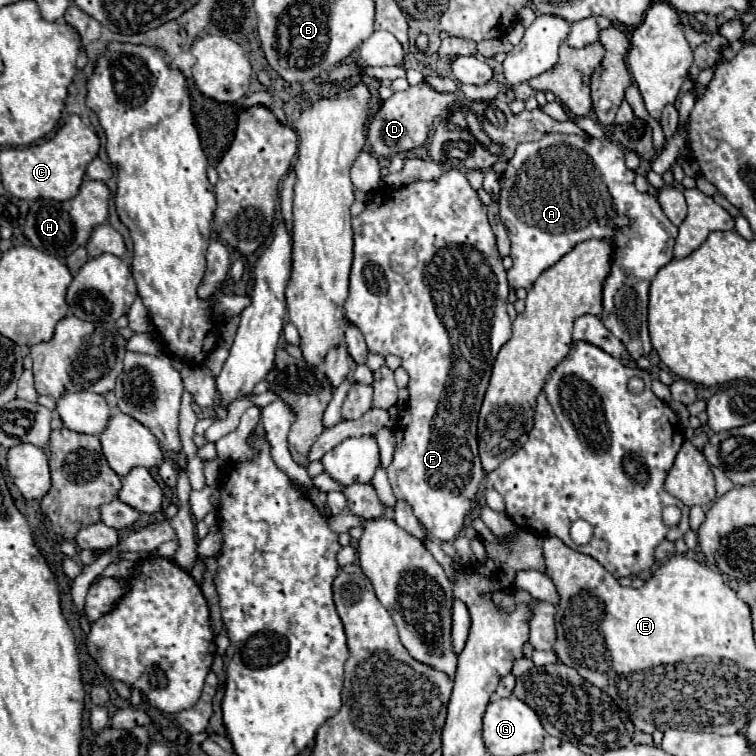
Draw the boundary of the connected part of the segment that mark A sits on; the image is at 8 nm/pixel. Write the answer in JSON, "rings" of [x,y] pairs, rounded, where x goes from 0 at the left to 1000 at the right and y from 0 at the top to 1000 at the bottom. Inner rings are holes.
{"rings":[[[729,177],[718,180],[710,188],[684,193],[681,206],[673,212],[663,233],[660,254],[660,286],[671,302],[679,328],[679,357],[673,357],[671,362],[673,378],[679,381],[700,384],[718,357],[731,352],[742,341],[742,336],[750,336],[771,317],[792,315],[808,320],[808,360],[798,373],[795,423],[824,452],[835,476],[845,476],[848,471],[858,471],[861,466],[861,452],[856,442],[858,376],[872,360],[872,354],[890,344],[890,323],[896,315],[896,299],[885,294],[872,267],[861,257],[848,257],[840,249],[840,233],[843,228],[827,220],[824,196],[763,193],[761,180]]]}

